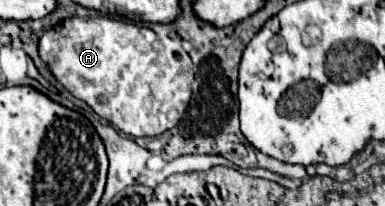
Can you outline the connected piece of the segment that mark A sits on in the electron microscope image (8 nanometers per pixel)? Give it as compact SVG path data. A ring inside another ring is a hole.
M71 17L63 19L55 27L43 31L37 43L41 61L51 69L55 79L77 99L85 101L99 117L107 119L115 129L131 137L157 137L173 129L183 117L189 99L195 73L191 69L191 57L183 49L181 41L159 37L149 27L139 27L135 21L111 17Z

